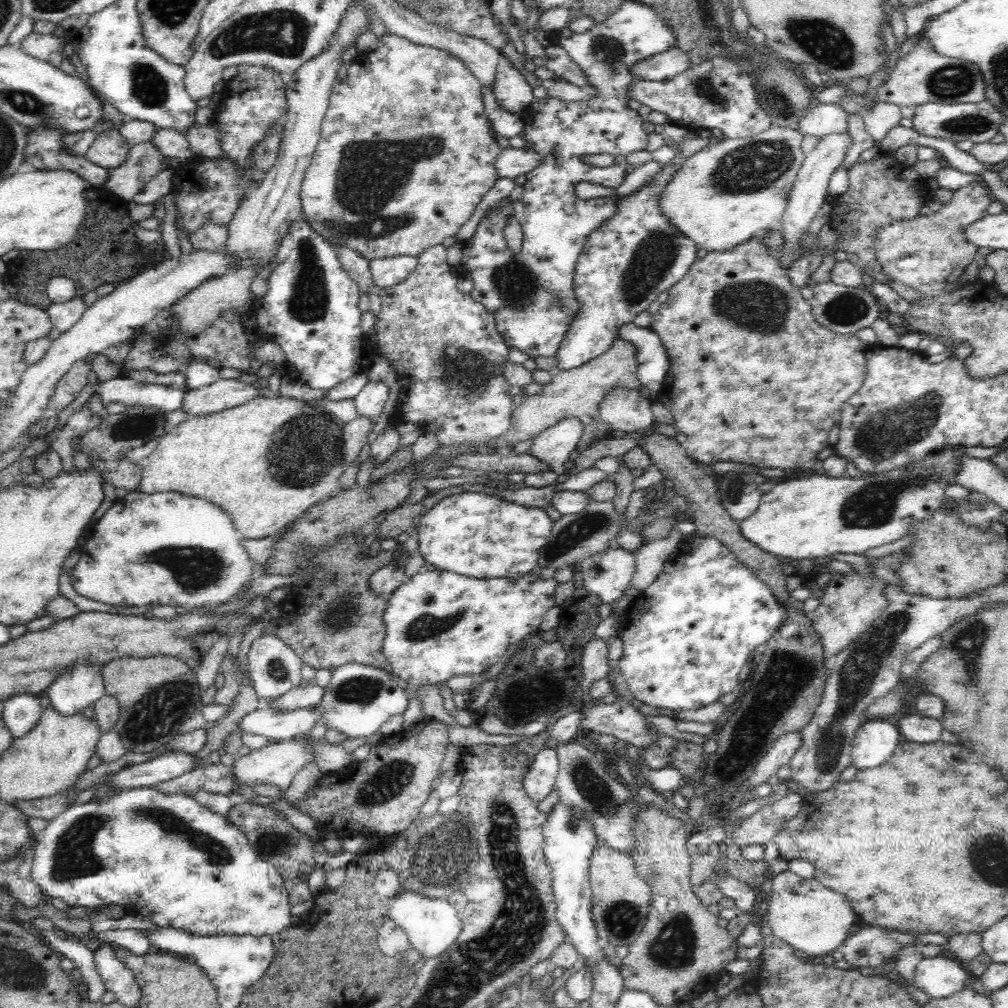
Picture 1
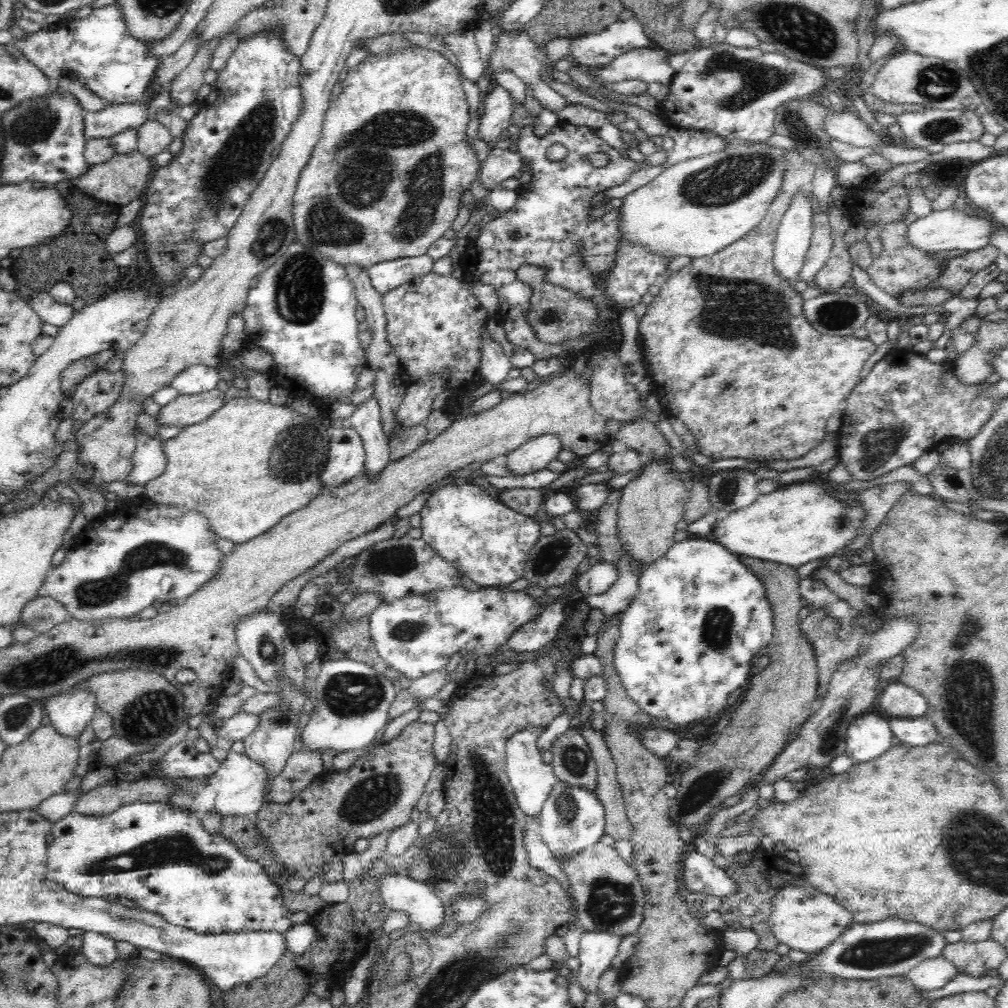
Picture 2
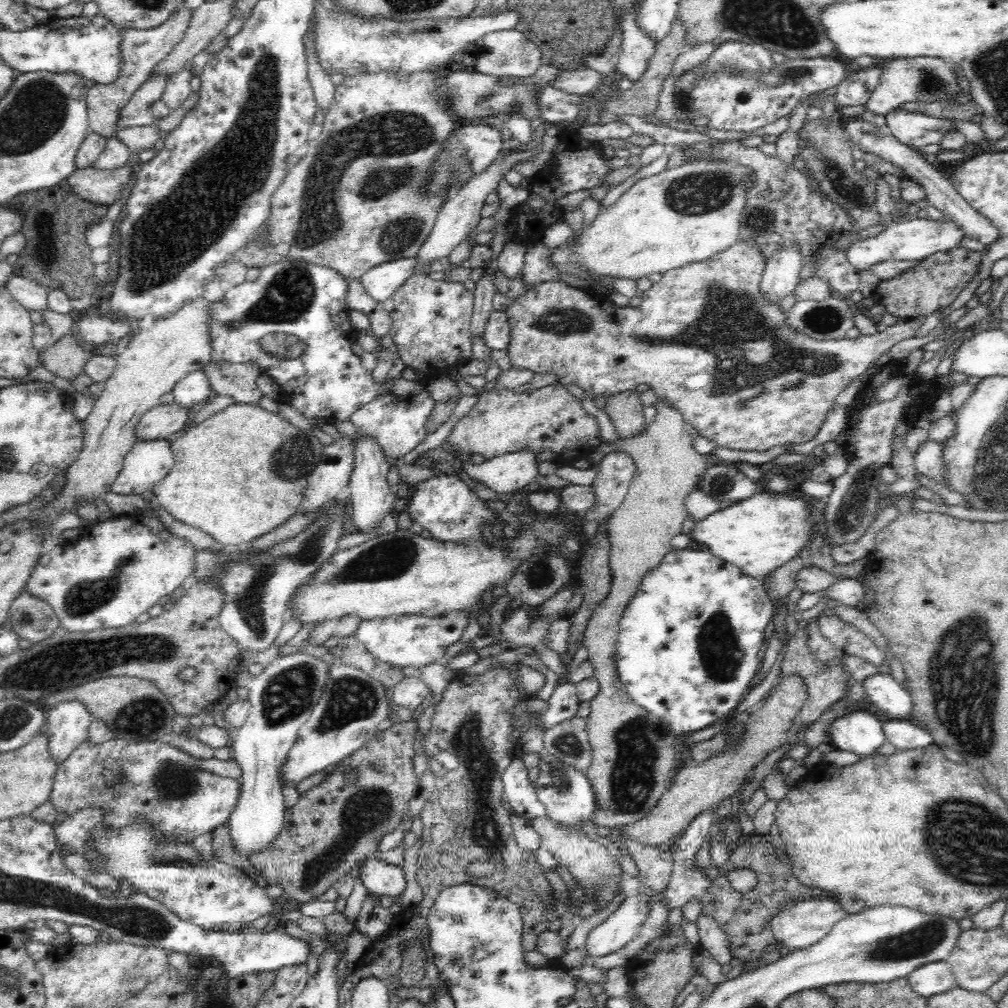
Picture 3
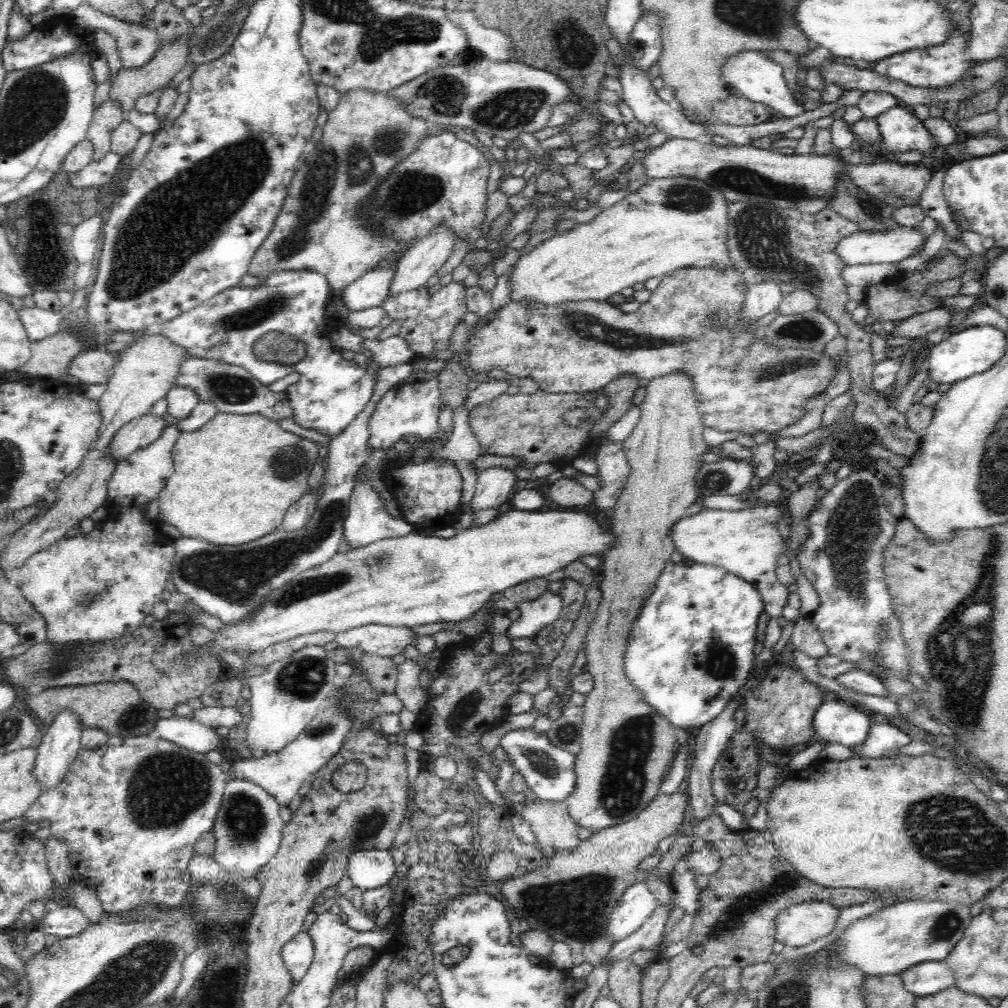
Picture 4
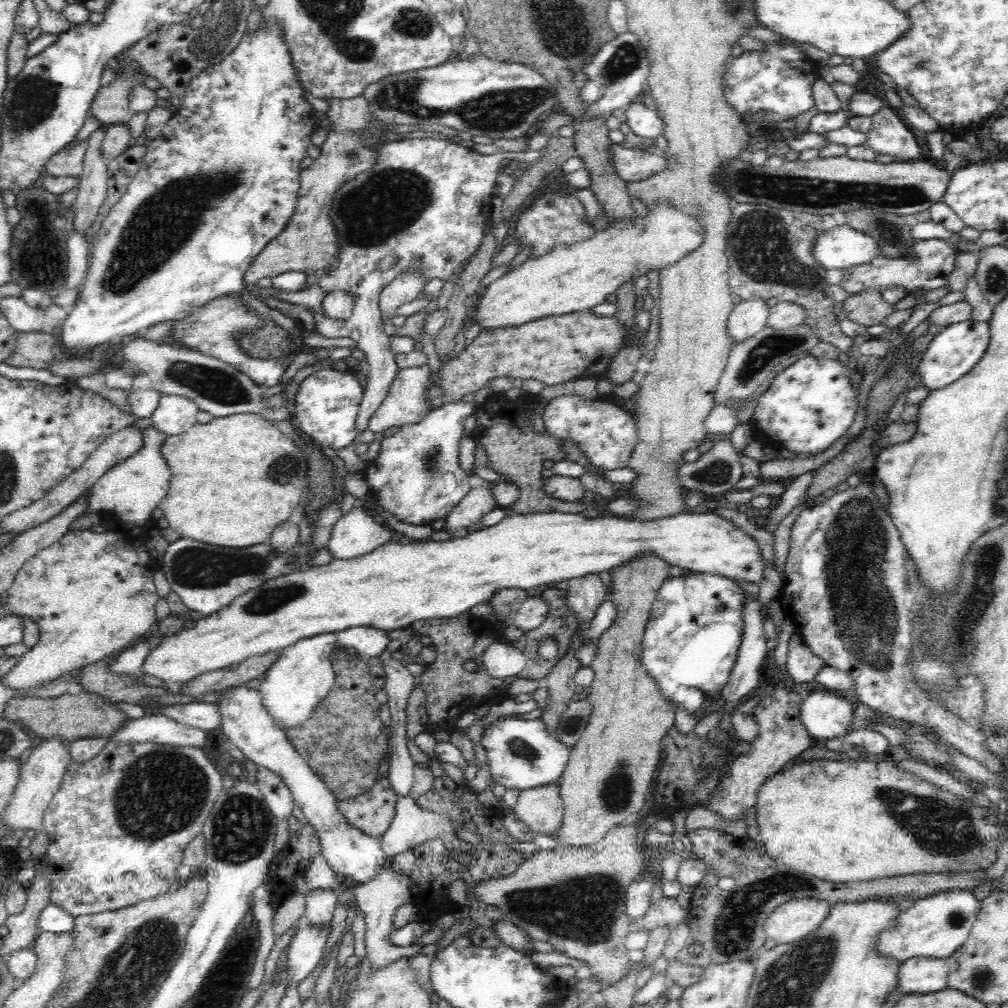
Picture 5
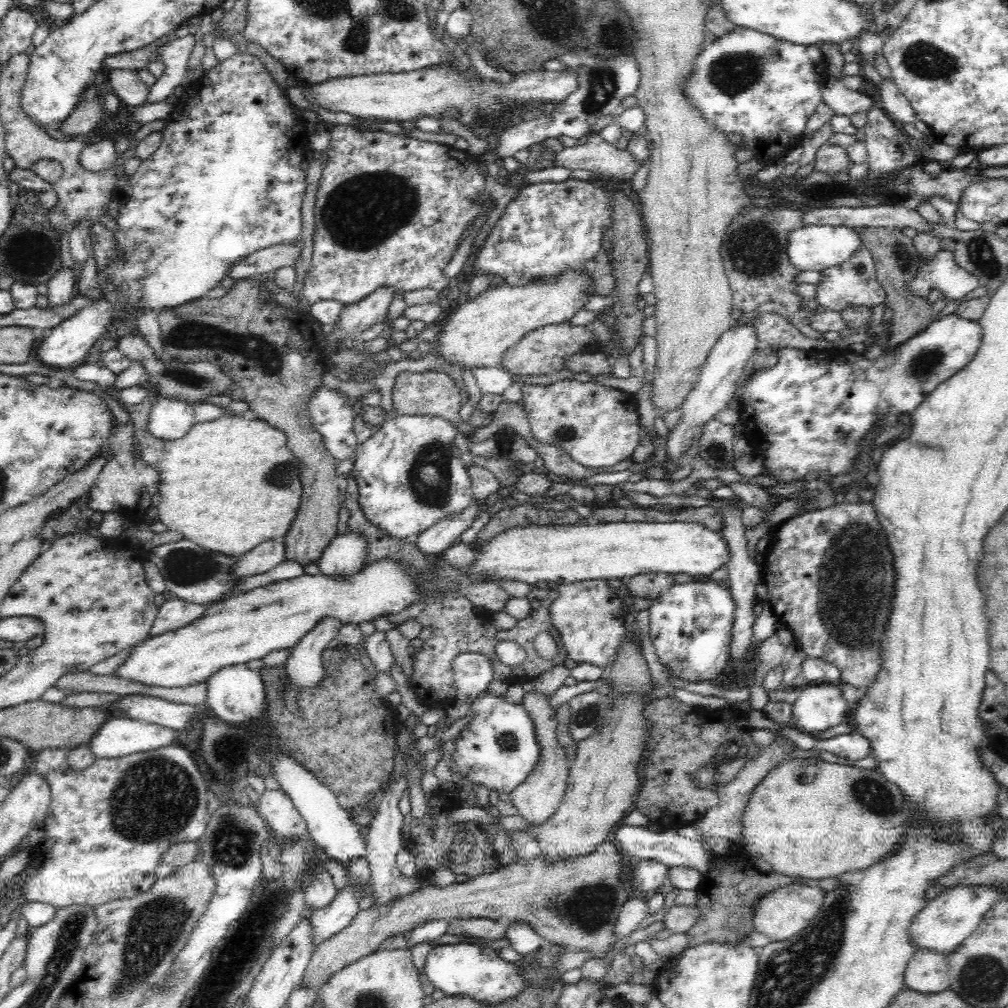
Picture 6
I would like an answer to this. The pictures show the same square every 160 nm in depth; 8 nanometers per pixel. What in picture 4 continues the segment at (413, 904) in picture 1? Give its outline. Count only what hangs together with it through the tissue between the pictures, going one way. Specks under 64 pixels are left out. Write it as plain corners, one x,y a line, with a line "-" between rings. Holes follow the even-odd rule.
358,850
348,854
346,874
362,891
380,888
395,876
392,855
384,850

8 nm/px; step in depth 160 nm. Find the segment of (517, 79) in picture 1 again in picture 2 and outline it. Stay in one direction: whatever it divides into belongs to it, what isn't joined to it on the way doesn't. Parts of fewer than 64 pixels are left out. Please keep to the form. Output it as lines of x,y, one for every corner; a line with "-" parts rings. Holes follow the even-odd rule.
495,82
484,97
484,110
479,116
477,135
488,148
496,147
496,143
505,136
508,127
512,125
510,116
514,103
510,100
510,93

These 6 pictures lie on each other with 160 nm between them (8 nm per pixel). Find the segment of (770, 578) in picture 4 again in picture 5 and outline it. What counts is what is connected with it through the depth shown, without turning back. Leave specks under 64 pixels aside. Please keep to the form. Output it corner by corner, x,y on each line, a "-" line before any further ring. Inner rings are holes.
710,510
706,513
682,512
656,520
634,520
616,514
596,518
561,512
513,514
496,525
469,531
464,538
414,540
406,544
390,541
364,556
350,560
332,559
326,565
303,568
266,580
261,586
234,598
228,607
198,618
190,628
162,639
146,654
139,674
159,678
174,694
176,688
201,674
226,669
253,656
280,652
317,634
337,633
352,627
402,630
417,620
452,618
485,603
500,588
528,590
540,584
554,584
586,575
599,576
601,572
610,574
612,569
646,555
654,555
670,566
679,566
686,573
710,573
746,582
759,583
764,572
756,541

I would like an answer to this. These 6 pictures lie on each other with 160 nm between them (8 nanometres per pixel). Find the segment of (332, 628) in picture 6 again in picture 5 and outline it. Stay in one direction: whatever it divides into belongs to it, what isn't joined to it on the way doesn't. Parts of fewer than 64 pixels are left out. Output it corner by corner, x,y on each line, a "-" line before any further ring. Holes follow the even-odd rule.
337,633
317,634
300,640
281,650
279,657
261,677
259,693
264,706
282,730
306,720
312,714
315,704
332,690
335,676
330,654
335,650
336,641

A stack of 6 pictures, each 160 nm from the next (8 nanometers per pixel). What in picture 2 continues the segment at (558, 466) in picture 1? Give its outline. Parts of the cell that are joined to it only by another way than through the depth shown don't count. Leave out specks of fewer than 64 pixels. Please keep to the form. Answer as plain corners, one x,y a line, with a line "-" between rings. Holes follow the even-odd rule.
545,434
521,444
510,452
502,463
512,474
510,477
528,476
546,469
560,451
560,439
552,434

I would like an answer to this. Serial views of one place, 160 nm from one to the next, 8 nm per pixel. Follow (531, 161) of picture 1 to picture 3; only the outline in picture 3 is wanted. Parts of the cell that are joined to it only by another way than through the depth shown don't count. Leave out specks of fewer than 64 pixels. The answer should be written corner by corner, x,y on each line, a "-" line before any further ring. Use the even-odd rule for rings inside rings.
532,146
526,150
517,151
514,155
502,159
500,155
496,157
496,160
490,166
480,174
475,177
470,178
470,180
460,188
456,196
452,198
447,198
436,216
434,226
430,230
424,244
418,248
416,256
414,256
414,274
412,275
426,275
427,268
437,260
448,257
449,254
464,240
467,238
466,235
470,230
472,230
481,219
480,211
485,204
486,196
497,188
500,179
512,169
515,165
520,162
520,160
530,160
537,156
541,152
540,146

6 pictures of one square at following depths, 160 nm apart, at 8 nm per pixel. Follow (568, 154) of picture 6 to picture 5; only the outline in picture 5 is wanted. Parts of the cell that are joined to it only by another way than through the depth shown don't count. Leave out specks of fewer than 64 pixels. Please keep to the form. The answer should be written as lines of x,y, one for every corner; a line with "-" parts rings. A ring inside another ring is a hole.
611,143
608,153
616,175
627,183
646,180
666,168
664,153
648,153
640,147
626,148
621,143

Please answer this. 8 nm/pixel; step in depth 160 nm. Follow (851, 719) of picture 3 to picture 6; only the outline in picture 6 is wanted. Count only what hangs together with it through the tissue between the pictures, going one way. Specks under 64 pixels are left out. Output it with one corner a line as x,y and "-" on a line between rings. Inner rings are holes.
836,683
806,684
792,706
794,726
806,734
818,735
825,728
845,722
848,705

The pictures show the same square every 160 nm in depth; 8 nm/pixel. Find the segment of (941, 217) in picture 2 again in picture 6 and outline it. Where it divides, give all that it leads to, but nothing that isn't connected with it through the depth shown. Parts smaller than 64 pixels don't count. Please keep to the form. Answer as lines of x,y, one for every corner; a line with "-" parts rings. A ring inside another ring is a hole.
829,224
803,225
800,228
792,228
786,234
786,257
790,265
799,271
821,271
842,262
846,262
862,245
860,237
853,228
847,226
830,226

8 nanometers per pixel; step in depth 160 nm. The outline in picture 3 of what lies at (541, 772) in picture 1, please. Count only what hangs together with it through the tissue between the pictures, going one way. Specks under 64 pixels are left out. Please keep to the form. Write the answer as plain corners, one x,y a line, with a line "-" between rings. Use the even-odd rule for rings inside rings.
573,682
560,683
547,700
547,707
537,724
548,728
572,718
578,710
581,700
577,695
576,684
-
514,758
502,775
503,797
510,801
510,814
531,821
546,814
544,804
537,798
535,783
528,781
526,767

